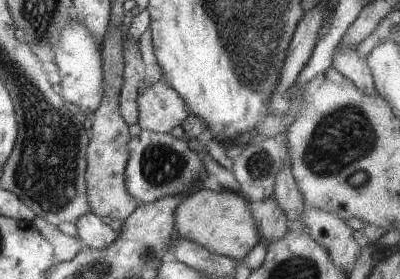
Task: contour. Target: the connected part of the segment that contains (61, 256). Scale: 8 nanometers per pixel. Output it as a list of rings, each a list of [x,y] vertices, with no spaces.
[[[34,216],[31,223],[43,234],[43,237],[49,241],[54,251],[54,263],[69,261],[75,257],[76,253],[81,251],[83,244],[81,240],[69,234],[60,231],[57,226],[47,223],[41,217]]]

